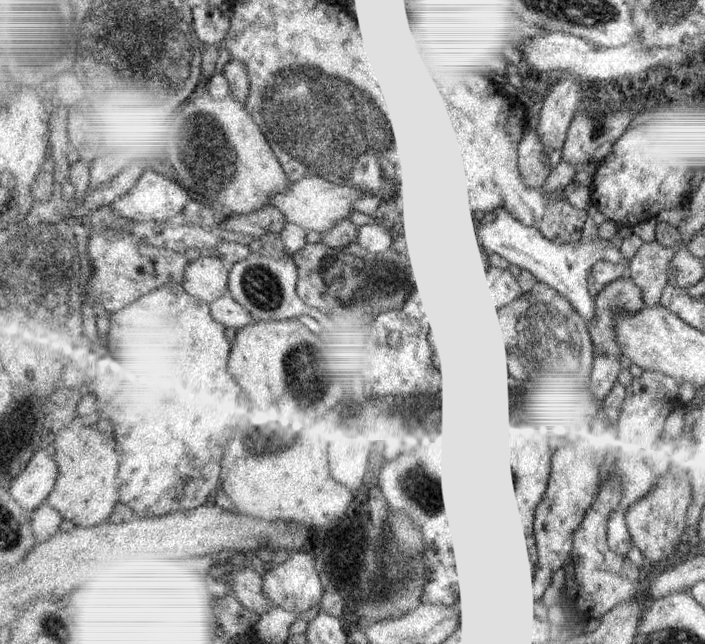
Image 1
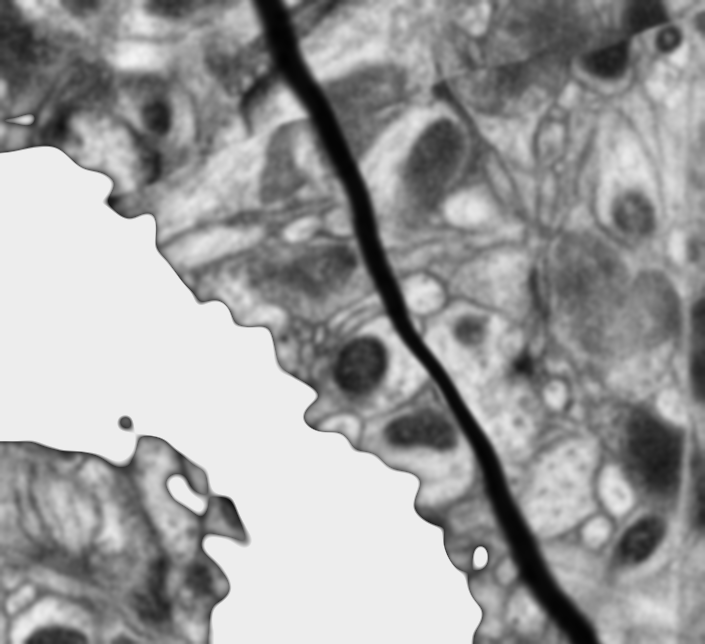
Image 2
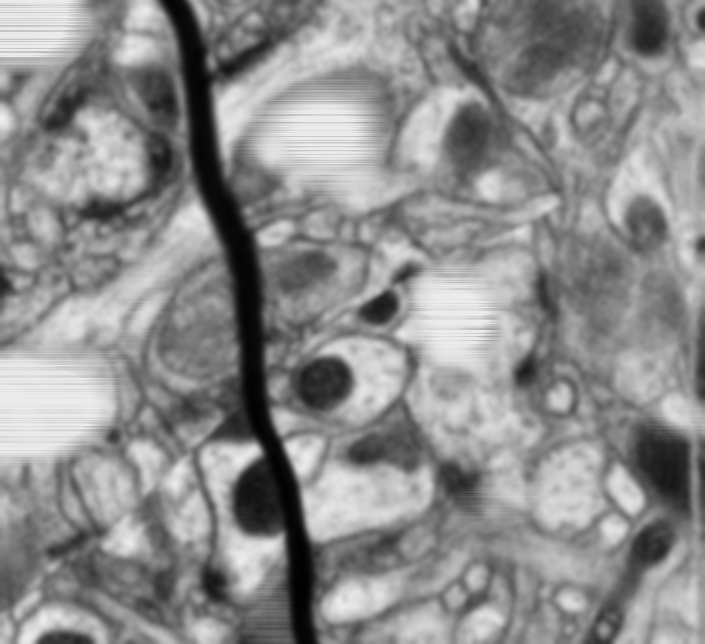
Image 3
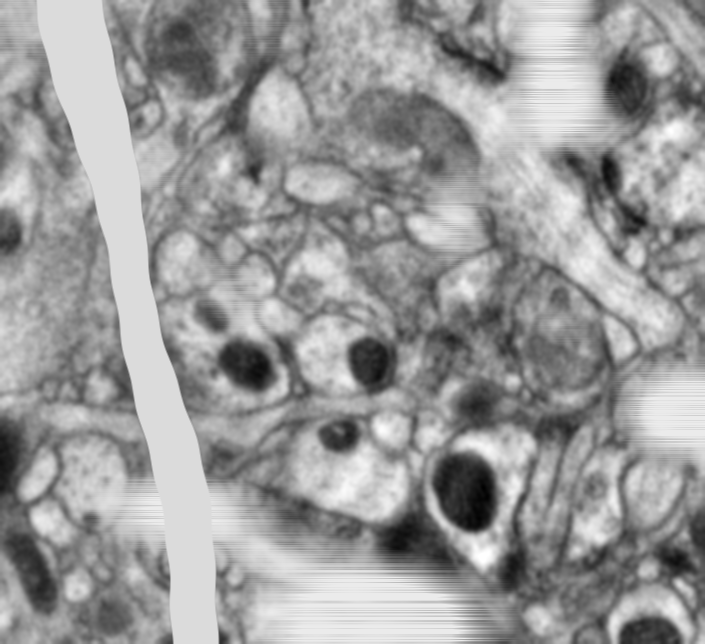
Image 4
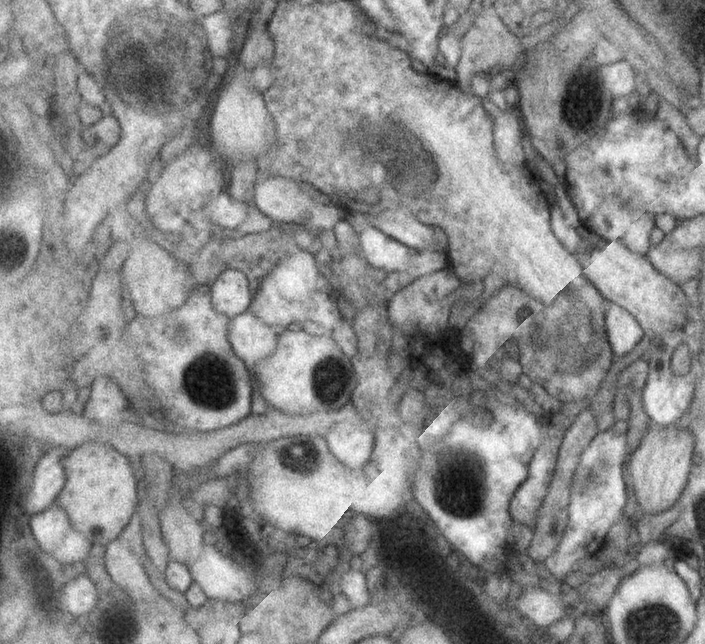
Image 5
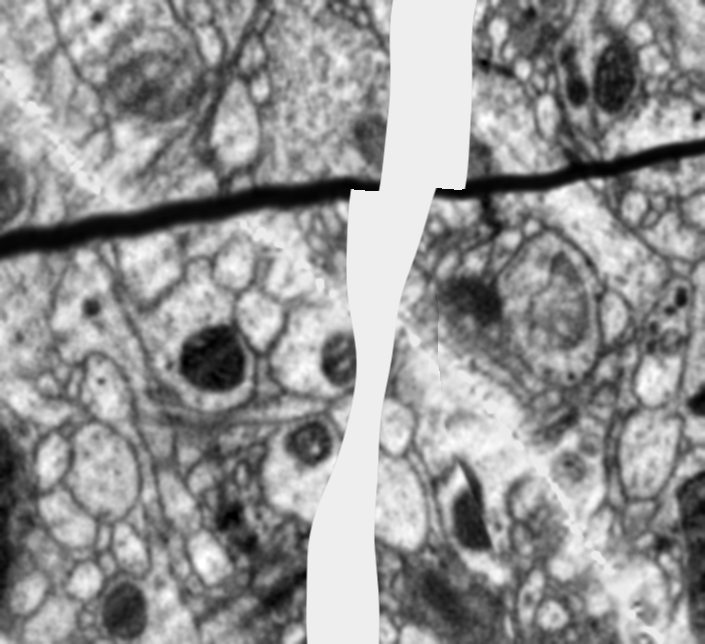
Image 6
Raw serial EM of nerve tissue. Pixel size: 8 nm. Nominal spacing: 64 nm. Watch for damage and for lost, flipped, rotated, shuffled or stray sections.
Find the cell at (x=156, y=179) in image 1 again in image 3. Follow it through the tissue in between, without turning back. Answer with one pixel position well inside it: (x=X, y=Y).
(x=493, y=186)

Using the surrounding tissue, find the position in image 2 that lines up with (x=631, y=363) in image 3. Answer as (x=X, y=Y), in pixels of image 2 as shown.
(x=625, y=361)

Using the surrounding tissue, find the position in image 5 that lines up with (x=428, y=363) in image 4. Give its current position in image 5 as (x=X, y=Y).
(x=387, y=383)

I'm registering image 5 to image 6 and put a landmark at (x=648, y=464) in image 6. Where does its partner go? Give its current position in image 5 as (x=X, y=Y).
(x=663, y=476)

